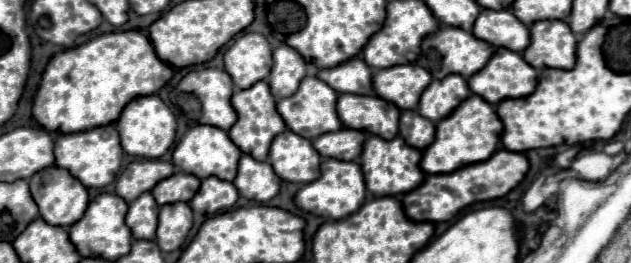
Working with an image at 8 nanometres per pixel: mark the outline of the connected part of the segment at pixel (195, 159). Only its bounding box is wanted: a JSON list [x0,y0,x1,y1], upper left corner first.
[172,125,242,181]

